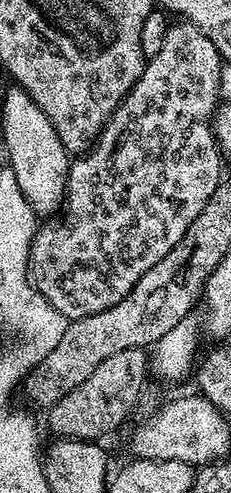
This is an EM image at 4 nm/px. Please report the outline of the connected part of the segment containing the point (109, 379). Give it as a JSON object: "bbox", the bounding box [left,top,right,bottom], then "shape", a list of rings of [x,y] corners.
{"bbox":[48,348,149,441],"shape":[[[128,348],[109,356],[90,373],[89,379],[48,409],[50,428],[59,438],[79,441],[103,439],[105,434],[117,429],[130,416],[146,378],[149,378],[149,354],[146,349]]]}

